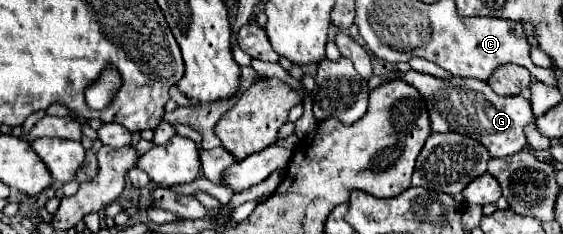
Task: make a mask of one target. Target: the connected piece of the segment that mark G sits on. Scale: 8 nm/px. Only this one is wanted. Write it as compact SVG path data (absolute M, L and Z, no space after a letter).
M414 70L400 74L400 78L412 84L414 88L418 88L418 92L426 96L434 132L468 134L480 140L488 148L488 152L492 152L492 156L496 158L504 158L520 152L526 146L524 128L528 124L536 124L536 116L532 112L530 100L522 96L498 96L496 92L492 92L492 88L486 82L462 80L462 78L440 80Z

